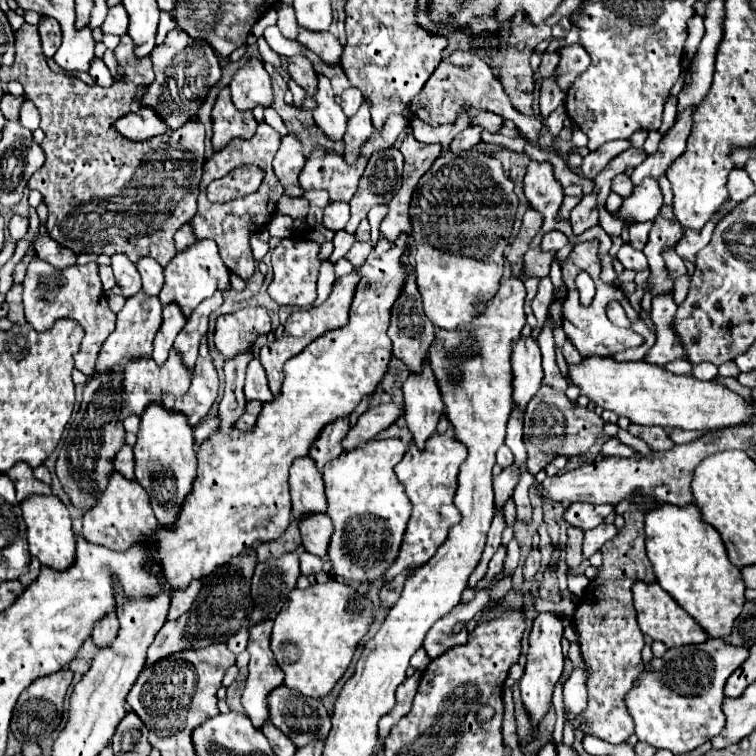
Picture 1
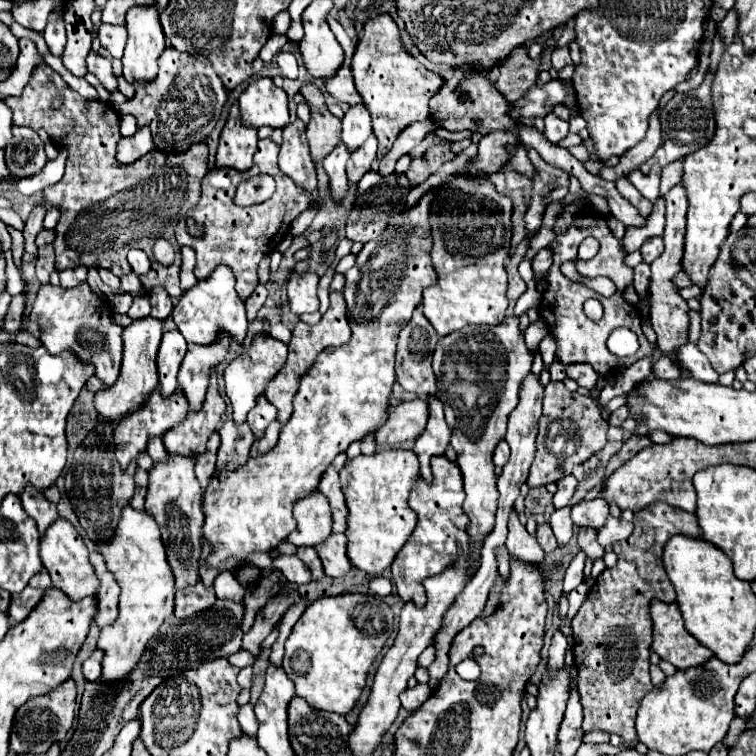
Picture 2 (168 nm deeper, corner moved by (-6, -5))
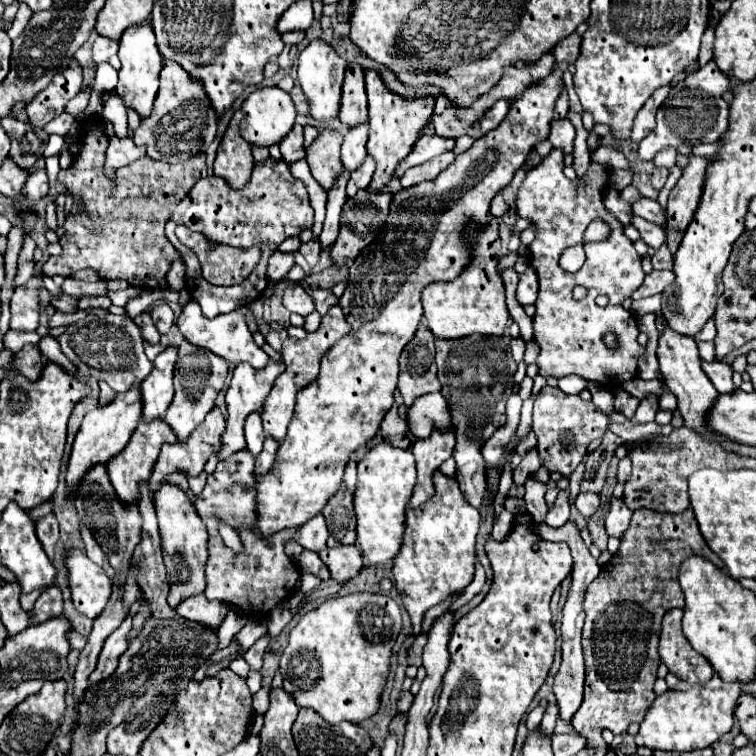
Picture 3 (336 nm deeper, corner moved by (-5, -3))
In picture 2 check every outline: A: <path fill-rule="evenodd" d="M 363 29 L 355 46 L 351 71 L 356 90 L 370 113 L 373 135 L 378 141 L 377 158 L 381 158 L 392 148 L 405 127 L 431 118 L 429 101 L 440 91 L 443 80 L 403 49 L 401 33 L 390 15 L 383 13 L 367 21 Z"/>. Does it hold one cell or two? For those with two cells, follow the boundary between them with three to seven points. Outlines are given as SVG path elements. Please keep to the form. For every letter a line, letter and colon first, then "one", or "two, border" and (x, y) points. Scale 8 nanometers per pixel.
A: one

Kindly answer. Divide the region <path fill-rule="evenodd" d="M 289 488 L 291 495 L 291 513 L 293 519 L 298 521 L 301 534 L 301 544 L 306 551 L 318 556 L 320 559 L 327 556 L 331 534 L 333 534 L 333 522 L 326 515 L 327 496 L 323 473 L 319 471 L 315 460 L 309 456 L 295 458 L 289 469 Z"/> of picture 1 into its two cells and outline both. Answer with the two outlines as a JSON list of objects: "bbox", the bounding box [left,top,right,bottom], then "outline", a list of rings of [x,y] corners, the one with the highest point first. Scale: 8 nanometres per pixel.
[{"bbox":[289,456,326,521],"outline":[[[309,456],[295,458],[289,469],[291,513],[295,521],[309,514],[326,513],[323,473]]]},{"bbox":[298,513,333,559],"outline":[[[326,513],[309,514],[298,521],[301,534],[301,544],[306,551],[318,556],[320,559],[327,556],[331,534],[333,534],[333,522]]]}]

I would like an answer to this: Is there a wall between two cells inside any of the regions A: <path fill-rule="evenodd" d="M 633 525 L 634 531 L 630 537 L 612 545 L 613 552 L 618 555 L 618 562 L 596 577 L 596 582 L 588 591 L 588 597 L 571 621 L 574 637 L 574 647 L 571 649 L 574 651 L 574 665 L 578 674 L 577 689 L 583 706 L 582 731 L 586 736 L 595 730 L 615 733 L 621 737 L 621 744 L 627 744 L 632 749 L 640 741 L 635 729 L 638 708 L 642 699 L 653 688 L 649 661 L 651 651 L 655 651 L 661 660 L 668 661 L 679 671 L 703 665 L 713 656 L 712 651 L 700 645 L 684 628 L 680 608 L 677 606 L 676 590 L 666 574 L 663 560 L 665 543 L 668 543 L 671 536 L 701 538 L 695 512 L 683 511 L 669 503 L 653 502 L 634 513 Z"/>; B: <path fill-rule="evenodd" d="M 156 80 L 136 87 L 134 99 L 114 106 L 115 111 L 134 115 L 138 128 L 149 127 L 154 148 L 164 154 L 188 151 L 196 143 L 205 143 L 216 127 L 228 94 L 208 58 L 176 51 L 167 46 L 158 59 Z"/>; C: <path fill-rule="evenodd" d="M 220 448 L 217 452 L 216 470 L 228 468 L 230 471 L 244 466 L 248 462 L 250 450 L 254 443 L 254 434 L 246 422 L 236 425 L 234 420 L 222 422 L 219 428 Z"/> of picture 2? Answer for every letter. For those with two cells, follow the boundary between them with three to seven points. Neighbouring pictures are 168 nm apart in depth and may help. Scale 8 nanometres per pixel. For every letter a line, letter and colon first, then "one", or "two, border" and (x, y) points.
A: two, border (676, 604), (658, 598), (649, 604), (652, 650)
B: one
C: one

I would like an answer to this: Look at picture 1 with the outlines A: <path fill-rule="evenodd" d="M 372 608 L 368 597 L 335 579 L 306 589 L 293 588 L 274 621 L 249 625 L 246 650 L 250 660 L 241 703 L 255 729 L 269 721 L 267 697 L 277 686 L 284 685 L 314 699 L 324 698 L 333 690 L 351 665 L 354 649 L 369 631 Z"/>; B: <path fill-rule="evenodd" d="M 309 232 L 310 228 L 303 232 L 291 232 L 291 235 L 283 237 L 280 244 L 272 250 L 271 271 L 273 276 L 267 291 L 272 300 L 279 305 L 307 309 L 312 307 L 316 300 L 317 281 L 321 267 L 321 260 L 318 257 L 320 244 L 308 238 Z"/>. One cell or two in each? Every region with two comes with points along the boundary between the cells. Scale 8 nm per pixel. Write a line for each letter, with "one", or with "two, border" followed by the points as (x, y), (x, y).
A: two, border (273, 621), (269, 644), (277, 665), (283, 671), (283, 684)
B: one

